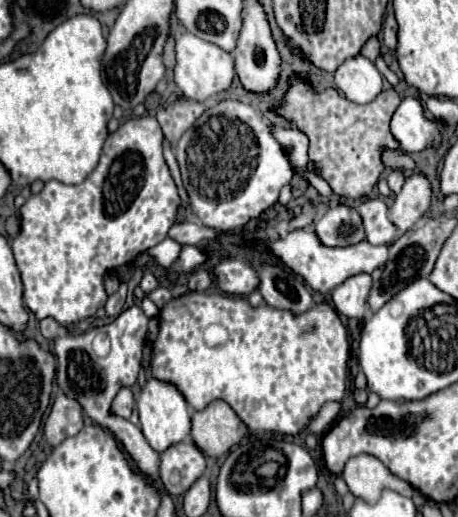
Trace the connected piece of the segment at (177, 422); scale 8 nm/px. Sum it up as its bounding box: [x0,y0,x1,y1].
[137,378,191,452]

